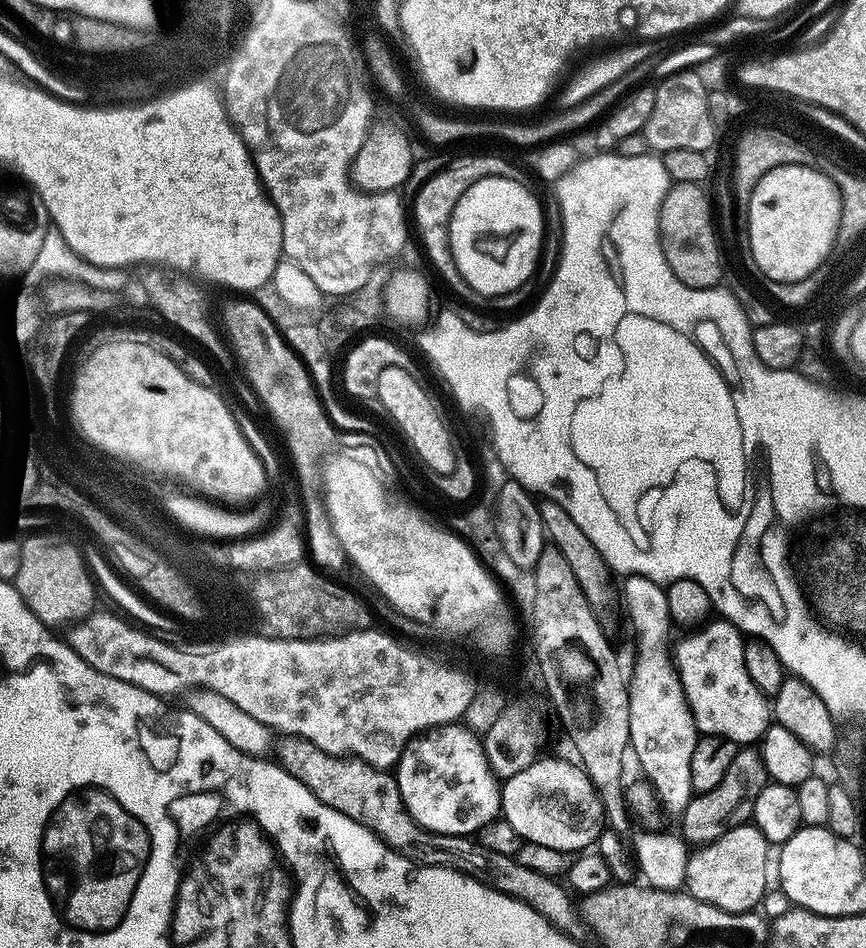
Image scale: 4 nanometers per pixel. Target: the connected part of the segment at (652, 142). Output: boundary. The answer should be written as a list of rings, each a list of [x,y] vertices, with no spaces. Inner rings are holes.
[[[695,70],[665,76],[655,85],[654,111],[646,122],[643,133],[649,149],[663,154],[670,150],[698,150],[708,152],[716,140],[718,128],[711,120],[707,101],[708,90],[702,86]],[[660,83],[660,84],[659,84]]]

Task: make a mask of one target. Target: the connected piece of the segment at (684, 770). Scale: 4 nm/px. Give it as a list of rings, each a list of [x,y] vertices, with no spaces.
[[[630,576],[623,583],[622,604],[624,600],[624,608],[636,631],[636,661],[628,676],[630,752],[633,757],[636,755],[644,771],[641,772],[643,779],[651,784],[665,813],[679,818],[694,795],[690,782],[690,757],[694,755],[698,733],[674,659],[674,623],[666,588],[645,576]]]

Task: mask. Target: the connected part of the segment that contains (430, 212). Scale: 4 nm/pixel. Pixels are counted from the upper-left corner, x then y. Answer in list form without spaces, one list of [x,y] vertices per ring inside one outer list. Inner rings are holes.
[[[480,152],[477,156],[456,156],[449,162],[448,168],[441,172],[436,172],[420,189],[416,192],[416,201],[410,204],[410,220],[414,225],[414,232],[420,235],[420,244],[424,247],[424,252],[428,255],[428,260],[440,271],[440,276],[468,302],[476,296],[475,290],[458,274],[458,266],[454,262],[454,254],[450,250],[450,218],[454,214],[454,206],[458,206],[458,198],[474,186],[482,178],[486,178],[484,168],[508,168],[508,172],[516,172],[520,166],[513,162],[508,156],[487,156]],[[416,223],[416,224],[415,224]]]

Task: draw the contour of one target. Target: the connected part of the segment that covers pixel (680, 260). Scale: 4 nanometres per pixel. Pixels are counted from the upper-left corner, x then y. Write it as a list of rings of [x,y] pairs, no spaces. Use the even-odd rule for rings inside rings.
[[[672,184],[660,207],[660,245],[670,270],[691,288],[714,288],[721,283],[720,244],[712,225],[712,204],[698,184]]]

